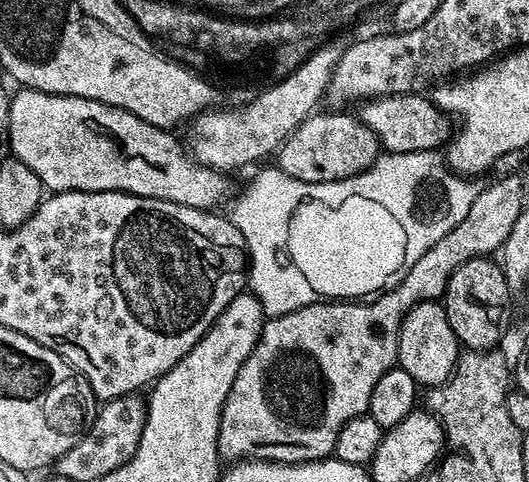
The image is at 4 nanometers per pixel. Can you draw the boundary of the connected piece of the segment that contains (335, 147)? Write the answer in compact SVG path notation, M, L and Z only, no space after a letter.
M314 112L305 121L300 122L289 137L281 143L275 154L276 165L287 176L304 182L330 182L343 180L371 168L382 153L383 147L375 132L361 122L360 117L353 118L349 112Z

